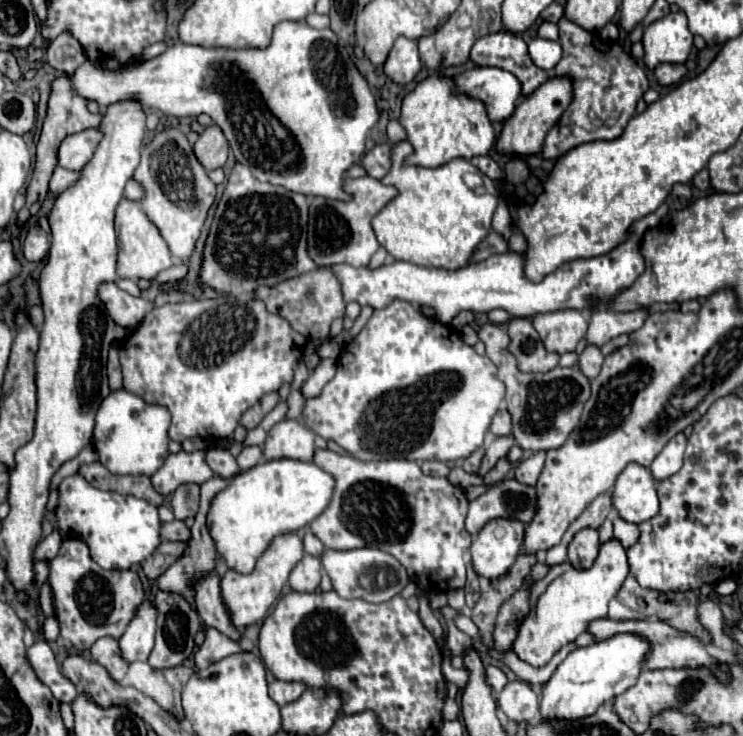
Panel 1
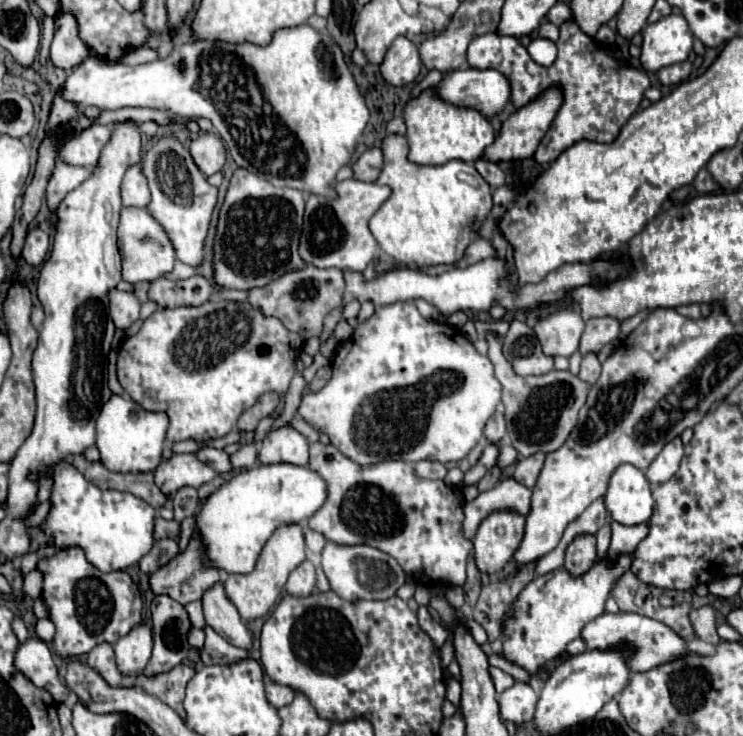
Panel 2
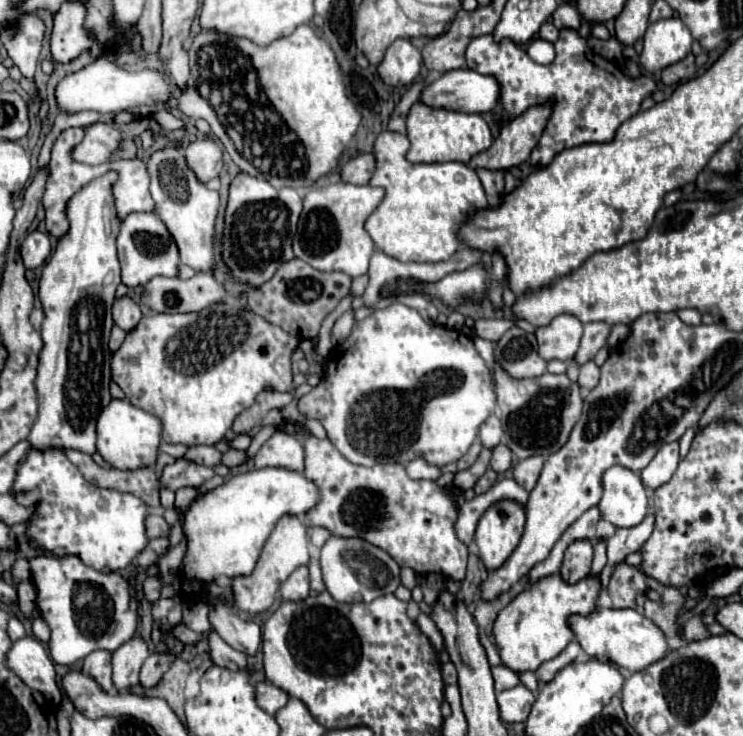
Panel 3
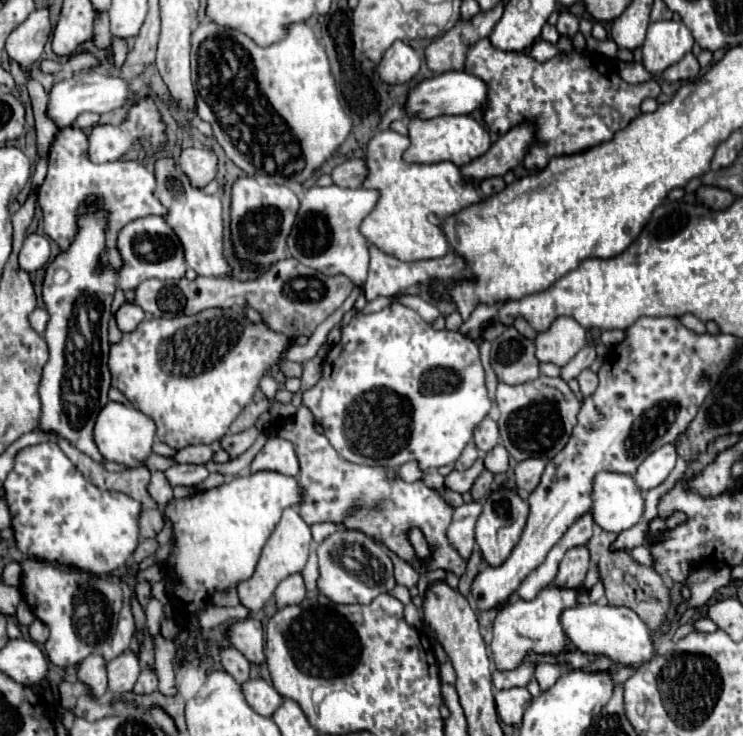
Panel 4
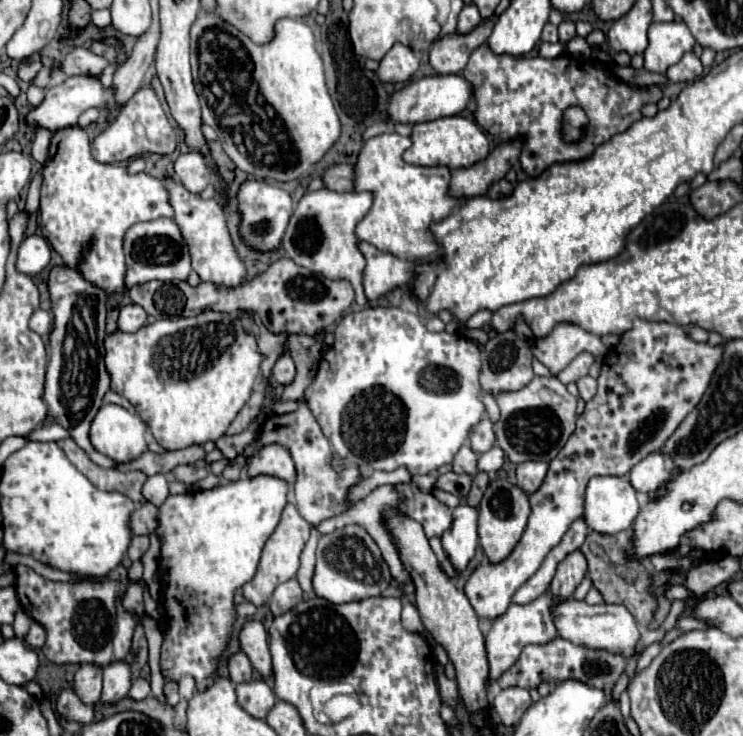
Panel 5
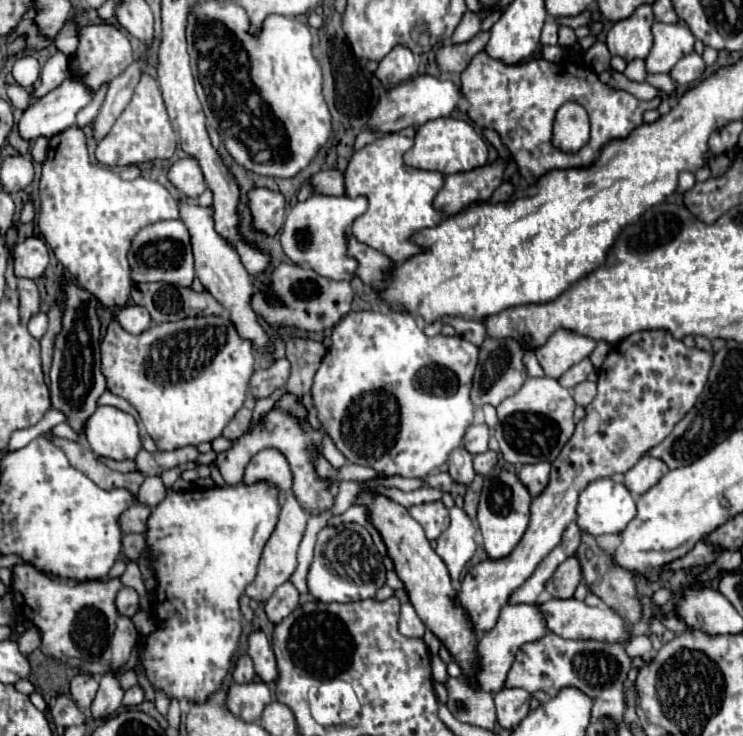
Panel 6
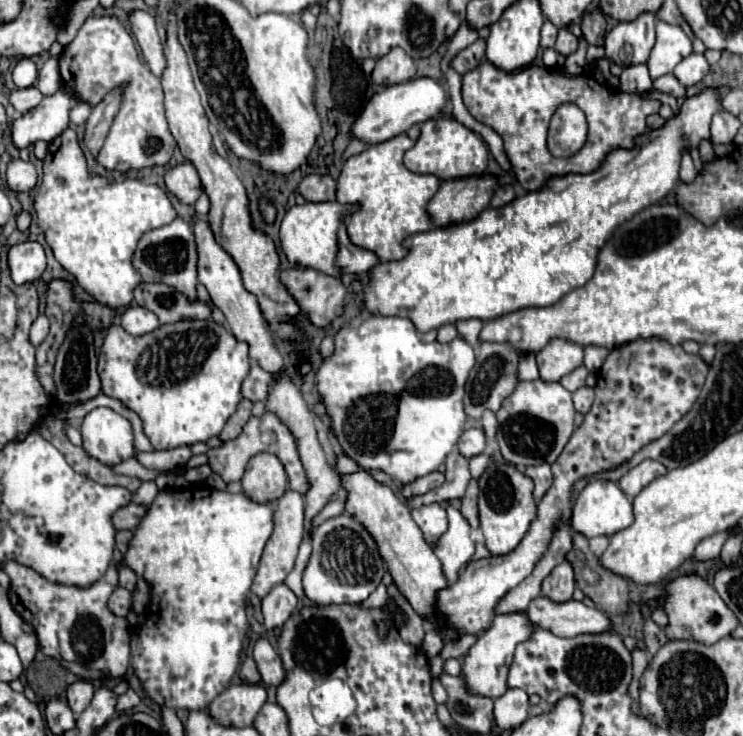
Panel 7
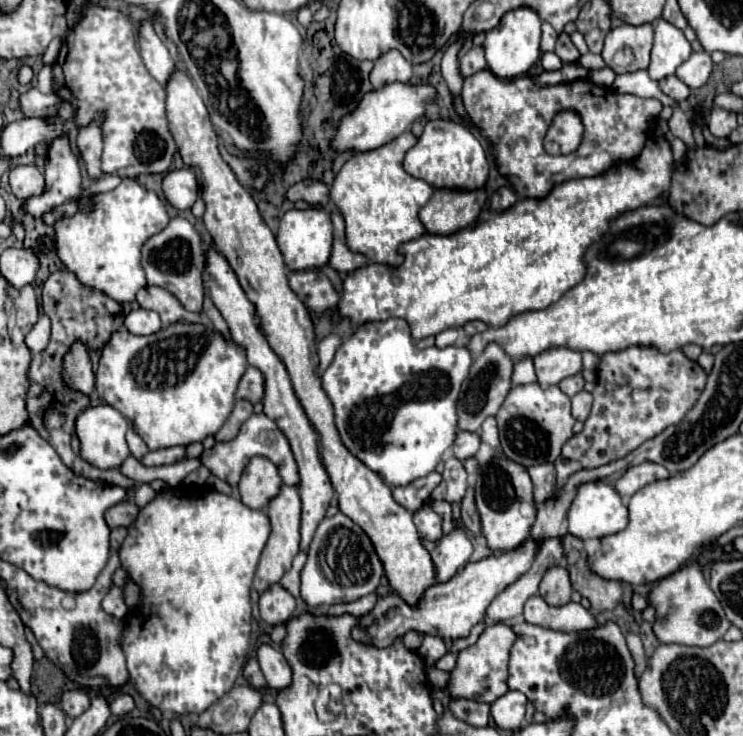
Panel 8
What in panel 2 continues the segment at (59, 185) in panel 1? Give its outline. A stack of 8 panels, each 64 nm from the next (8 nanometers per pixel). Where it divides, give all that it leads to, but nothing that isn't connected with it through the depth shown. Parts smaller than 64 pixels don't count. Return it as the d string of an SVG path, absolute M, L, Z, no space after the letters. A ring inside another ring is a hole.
M56 158L56 168L54 168L54 174L48 182L48 192L46 192L50 210L54 212L60 204L60 200L66 196L66 192L80 186L90 174L92 174L92 168L70 166L70 164L64 164L60 158Z

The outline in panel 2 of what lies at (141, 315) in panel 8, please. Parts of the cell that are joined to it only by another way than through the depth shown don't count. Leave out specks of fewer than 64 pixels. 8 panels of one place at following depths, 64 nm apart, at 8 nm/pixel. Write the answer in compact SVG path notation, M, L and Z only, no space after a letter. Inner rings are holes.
M114 288L110 292L110 318L114 320L116 328L126 330L132 326L140 316L140 300L132 292L120 292Z

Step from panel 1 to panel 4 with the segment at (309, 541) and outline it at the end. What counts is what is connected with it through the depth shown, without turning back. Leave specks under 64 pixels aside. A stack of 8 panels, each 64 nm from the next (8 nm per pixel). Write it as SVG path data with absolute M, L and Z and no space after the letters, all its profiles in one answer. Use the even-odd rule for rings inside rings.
M326 522L326 524L314 524L310 530L312 530L312 540L314 540L316 544L322 544L322 540L328 538L330 534L334 534L334 532L338 530L338 526Z

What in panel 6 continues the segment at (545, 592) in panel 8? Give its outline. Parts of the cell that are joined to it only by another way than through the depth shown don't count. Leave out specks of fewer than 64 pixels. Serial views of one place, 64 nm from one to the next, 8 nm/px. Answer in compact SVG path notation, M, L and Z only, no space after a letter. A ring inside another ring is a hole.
M570 556L556 568L554 576L546 584L546 590L554 598L572 598L580 580L582 580L582 570L580 570L578 558Z

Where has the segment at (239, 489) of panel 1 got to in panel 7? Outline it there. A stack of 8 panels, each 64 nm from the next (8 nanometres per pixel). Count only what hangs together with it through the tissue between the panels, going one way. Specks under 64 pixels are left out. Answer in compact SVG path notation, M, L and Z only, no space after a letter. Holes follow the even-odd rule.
M188 486L188 488L170 488L170 490L162 490L158 494L158 498L152 502L152 506L148 508L144 520L140 522L138 530L134 532L134 540L130 544L130 550L124 556L124 564L128 568L132 568L138 576L146 578L152 586L152 600L154 600L154 608L152 608L152 616L146 616L146 622L142 628L136 628L134 636L132 636L132 668L138 674L138 678L142 680L142 686L146 688L146 692L158 702L158 704L166 704L170 708L186 708L186 710L206 710L210 706L210 702L228 686L230 678L236 674L238 664L240 664L240 650L242 650L242 642L246 638L246 630L248 630L248 616L246 616L246 594L252 586L262 550L272 534L272 516L274 516L274 508L270 502L254 502L252 498L248 498L244 492L232 494L226 490L216 490L210 486Z

